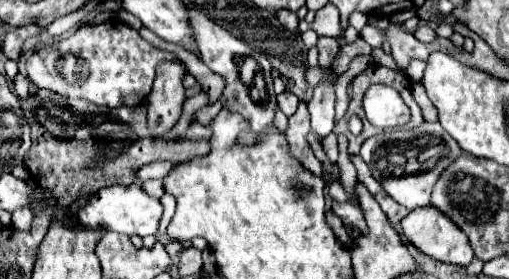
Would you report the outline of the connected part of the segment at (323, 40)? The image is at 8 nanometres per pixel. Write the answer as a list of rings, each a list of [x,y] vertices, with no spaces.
[[[318,37],[318,65],[322,68],[331,68],[333,61],[340,51],[336,41],[329,37]]]

